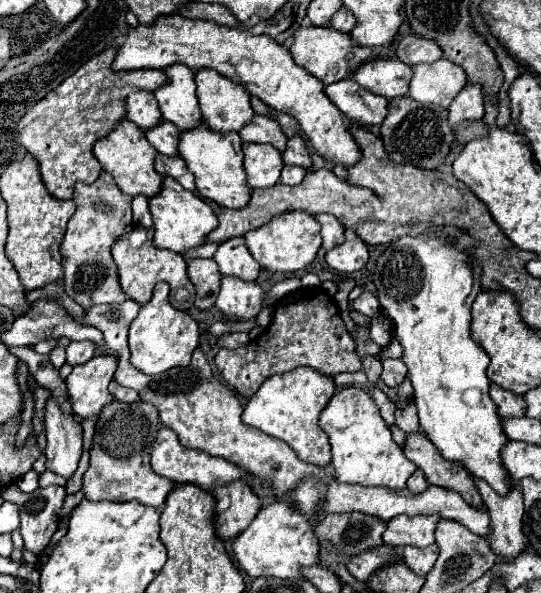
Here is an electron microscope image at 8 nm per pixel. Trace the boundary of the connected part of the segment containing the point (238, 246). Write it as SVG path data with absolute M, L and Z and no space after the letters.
M230 238L220 244L214 254L222 276L234 276L246 282L254 282L260 274L260 264L252 258L244 238Z

